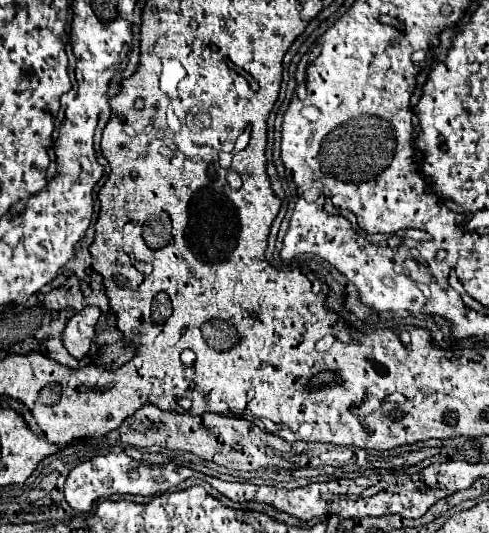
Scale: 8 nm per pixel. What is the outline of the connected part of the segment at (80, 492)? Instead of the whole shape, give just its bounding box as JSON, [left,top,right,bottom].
[65,453,189,513]

